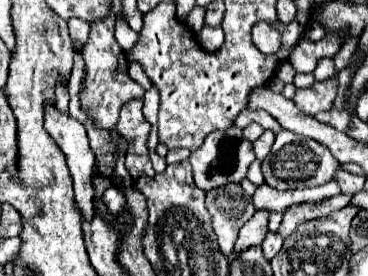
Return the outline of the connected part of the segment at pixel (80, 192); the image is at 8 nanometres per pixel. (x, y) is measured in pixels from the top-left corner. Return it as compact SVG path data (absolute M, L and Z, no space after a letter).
M48 102L44 106L44 128L46 132L50 134L50 138L60 146L60 150L64 152L66 156L66 162L68 162L68 168L70 168L70 174L72 174L72 180L74 180L74 194L76 194L76 206L80 208L80 212L84 214L86 220L92 218L94 214L94 204L92 204L92 176L94 176L94 162L96 162L96 156L94 152L90 150L88 146L88 136L86 136L86 128L70 118L68 114L60 112L52 102Z

